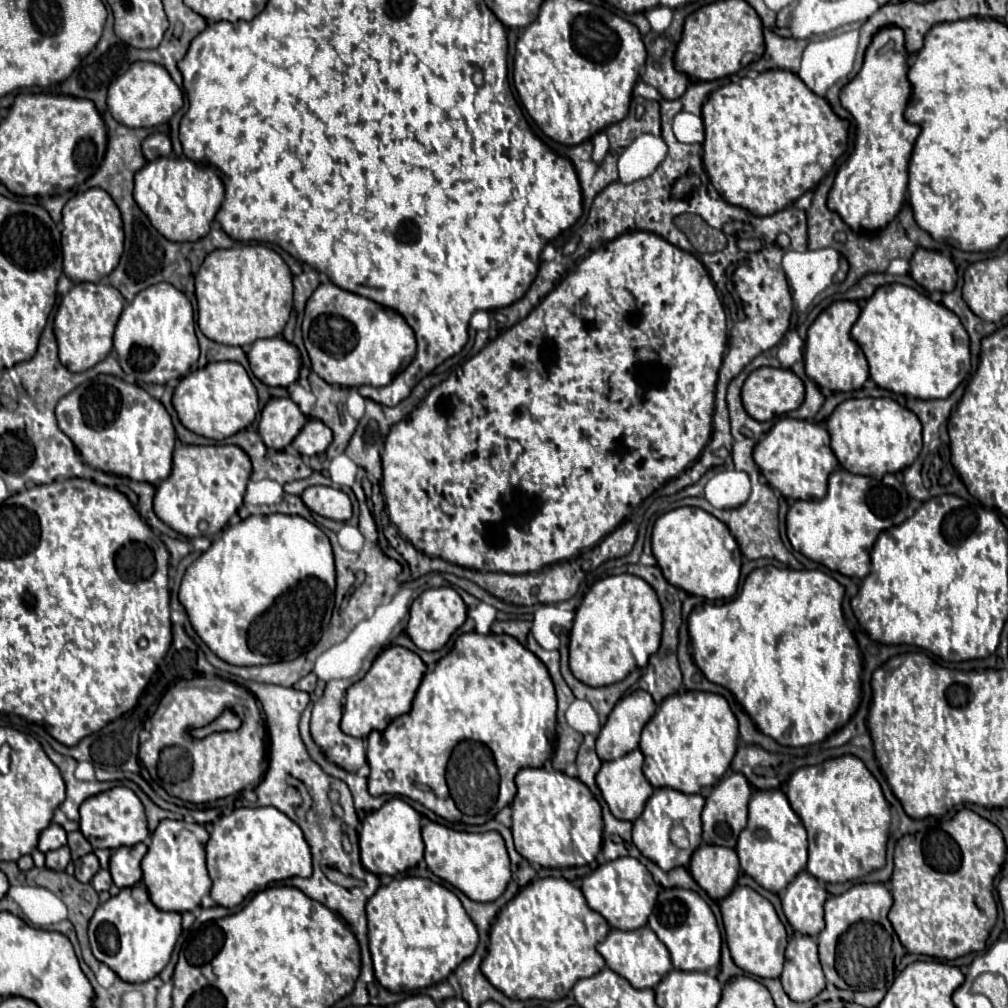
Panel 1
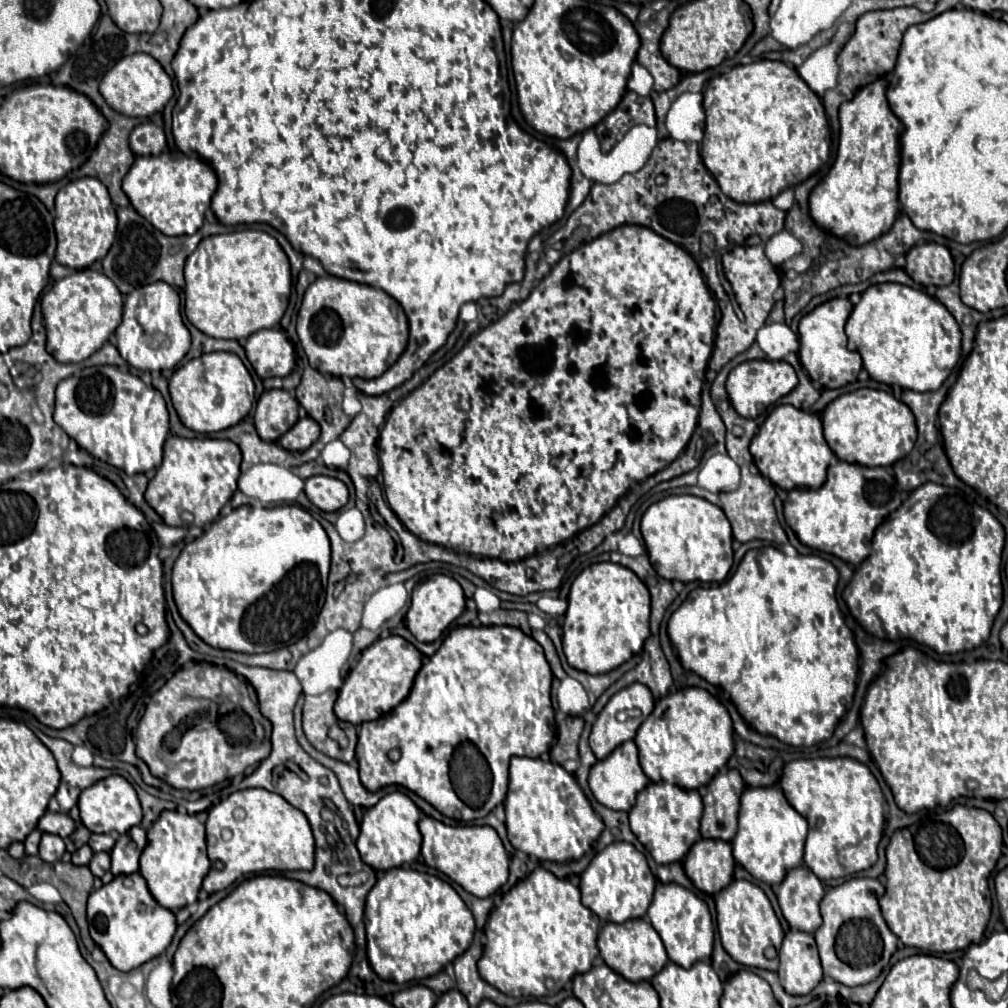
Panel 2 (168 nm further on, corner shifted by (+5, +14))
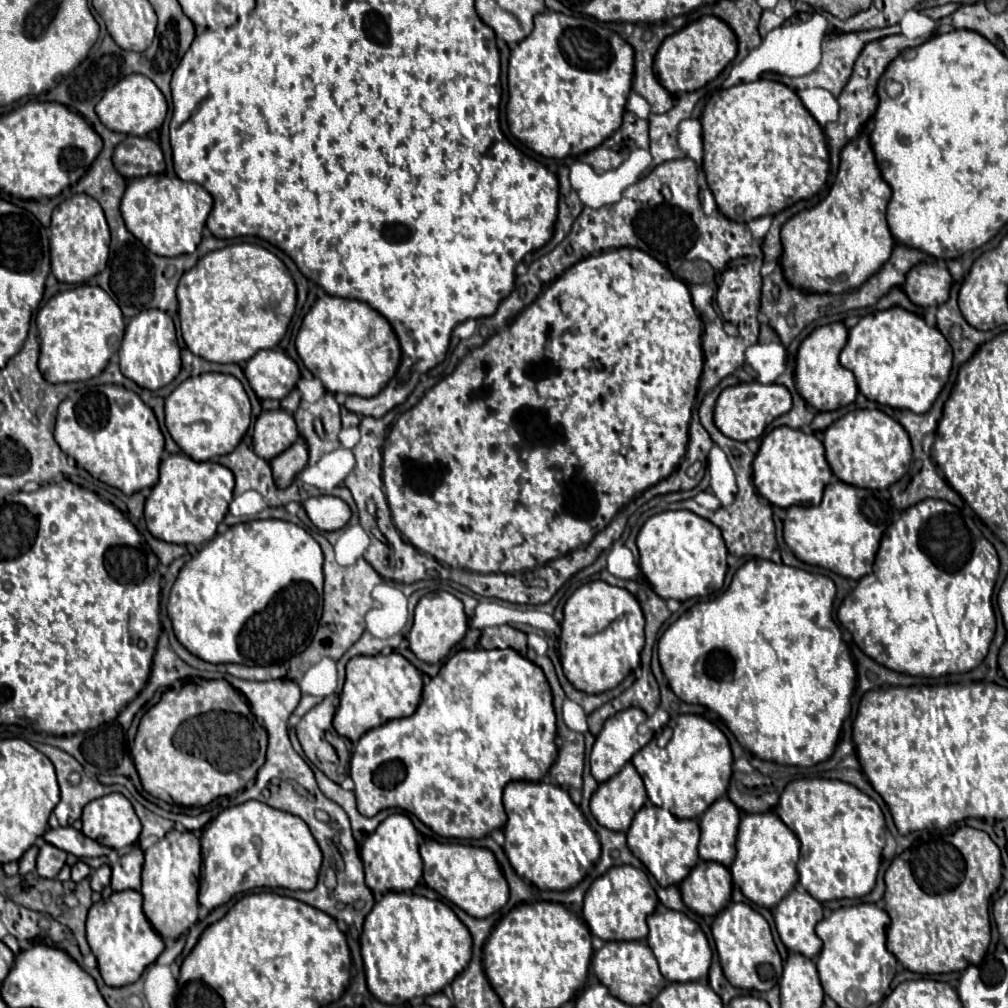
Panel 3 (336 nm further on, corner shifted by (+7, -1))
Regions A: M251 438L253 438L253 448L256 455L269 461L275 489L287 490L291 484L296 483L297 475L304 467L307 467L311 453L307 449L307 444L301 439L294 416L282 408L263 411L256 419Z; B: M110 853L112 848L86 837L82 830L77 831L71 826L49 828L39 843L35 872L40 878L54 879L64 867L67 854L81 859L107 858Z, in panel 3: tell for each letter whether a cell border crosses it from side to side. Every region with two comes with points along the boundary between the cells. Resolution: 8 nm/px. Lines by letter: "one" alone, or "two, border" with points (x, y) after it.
A: two, border (300, 439), (284, 450), (269, 461)
B: two, border (41, 841), (49, 842), (59, 847), (66, 854)

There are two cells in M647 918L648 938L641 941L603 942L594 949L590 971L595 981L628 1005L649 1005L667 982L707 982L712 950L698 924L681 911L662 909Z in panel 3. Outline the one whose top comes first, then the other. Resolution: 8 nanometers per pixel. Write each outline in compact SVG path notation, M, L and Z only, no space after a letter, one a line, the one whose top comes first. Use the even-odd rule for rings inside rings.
M662 909L662 911L664 913L660 913L661 910L658 910L647 918L649 932L648 938L645 940L654 952L660 972L667 982L707 982L712 950L701 927L681 911L673 909Z
M609 941L601 943L602 949L594 949L590 971L595 981L605 985L611 995L628 1005L649 1005L667 984L660 972L654 952L646 942Z

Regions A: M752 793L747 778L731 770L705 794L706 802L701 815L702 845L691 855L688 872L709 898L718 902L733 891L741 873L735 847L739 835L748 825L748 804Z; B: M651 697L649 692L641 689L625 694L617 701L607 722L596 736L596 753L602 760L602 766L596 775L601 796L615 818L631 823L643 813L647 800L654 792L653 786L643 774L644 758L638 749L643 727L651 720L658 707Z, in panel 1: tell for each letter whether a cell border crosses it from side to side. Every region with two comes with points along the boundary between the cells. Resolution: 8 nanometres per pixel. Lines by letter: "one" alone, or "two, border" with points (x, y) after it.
A: two, border (702, 843), (722, 845), (734, 849)
B: two, border (638, 749), (632, 749), (615, 759), (602, 762)

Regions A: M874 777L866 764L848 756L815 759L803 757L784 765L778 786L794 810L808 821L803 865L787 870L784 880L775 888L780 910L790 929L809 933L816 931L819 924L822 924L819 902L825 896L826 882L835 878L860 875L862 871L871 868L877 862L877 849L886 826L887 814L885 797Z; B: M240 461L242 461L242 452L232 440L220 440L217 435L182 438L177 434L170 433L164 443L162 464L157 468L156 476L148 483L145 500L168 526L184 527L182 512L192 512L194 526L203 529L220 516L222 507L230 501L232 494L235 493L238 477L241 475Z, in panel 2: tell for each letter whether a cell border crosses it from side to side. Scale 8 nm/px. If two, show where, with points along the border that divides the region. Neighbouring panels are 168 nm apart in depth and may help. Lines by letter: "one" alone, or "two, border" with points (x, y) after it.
A: two, border (803, 865), (805, 864), (825, 882)
B: one

